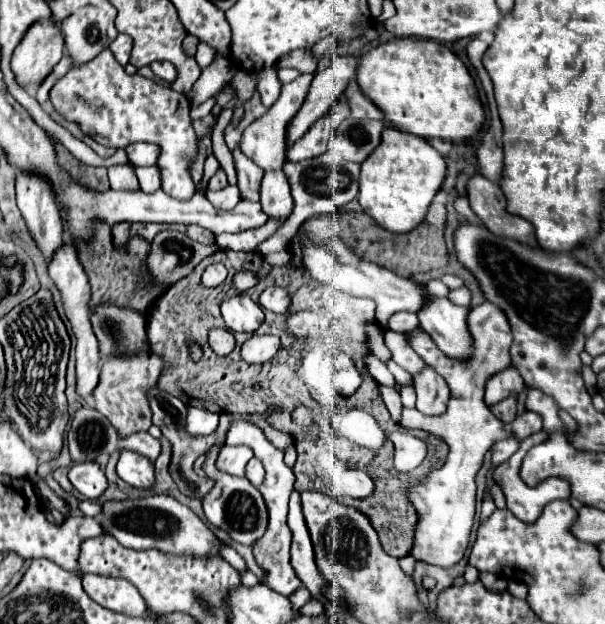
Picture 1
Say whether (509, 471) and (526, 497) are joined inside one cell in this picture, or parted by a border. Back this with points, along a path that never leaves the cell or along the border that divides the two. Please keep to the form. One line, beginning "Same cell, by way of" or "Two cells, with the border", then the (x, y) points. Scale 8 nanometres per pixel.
Same cell, by way of (516, 484)

